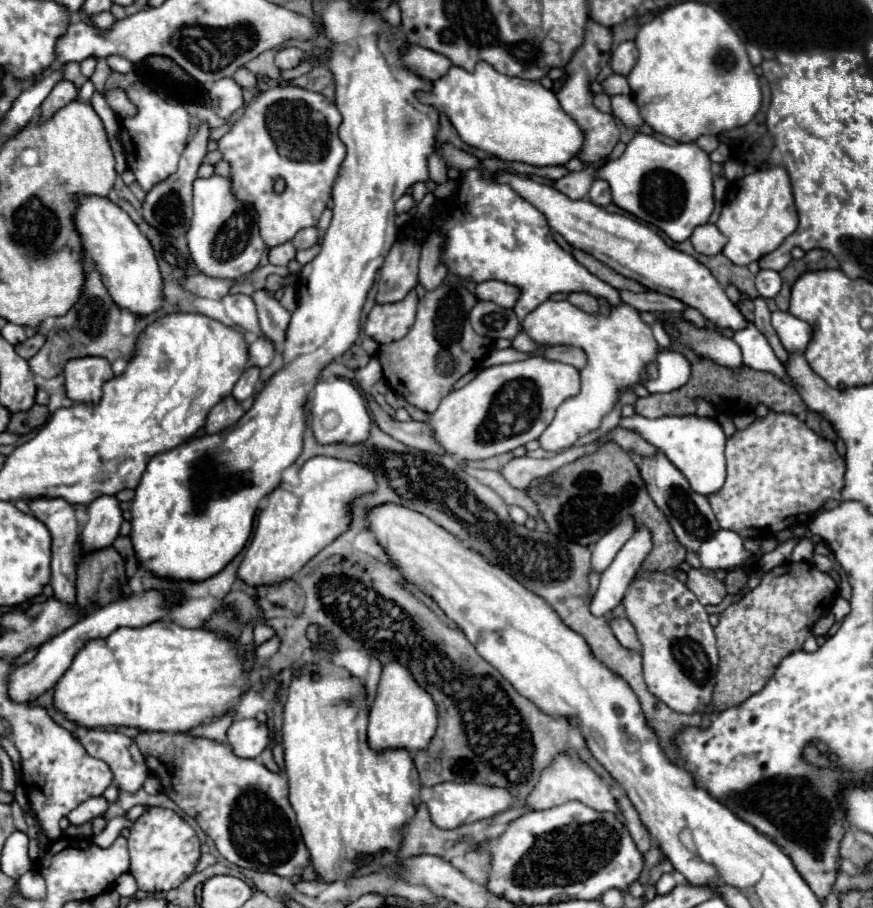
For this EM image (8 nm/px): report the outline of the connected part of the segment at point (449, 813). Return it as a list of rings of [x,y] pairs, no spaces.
[[[443,782],[433,786],[435,798],[427,800],[427,808],[431,814],[431,820],[435,826],[443,830],[451,830],[463,824],[471,824],[489,816],[495,816],[507,808],[511,808],[511,794],[503,792],[503,788],[487,788],[481,784],[455,784],[455,782]]]

